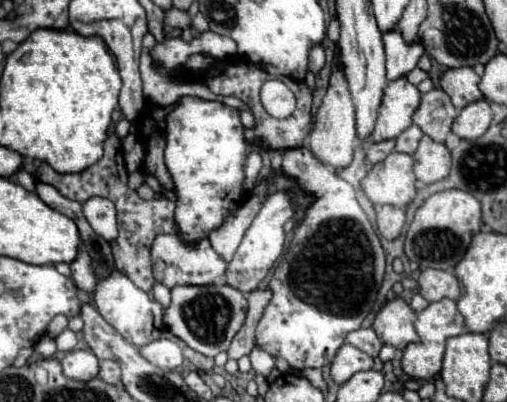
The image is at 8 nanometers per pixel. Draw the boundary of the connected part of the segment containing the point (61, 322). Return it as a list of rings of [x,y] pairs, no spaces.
[[[57,315],[49,323],[46,333],[52,337],[57,337],[68,326],[68,319],[64,315]]]

